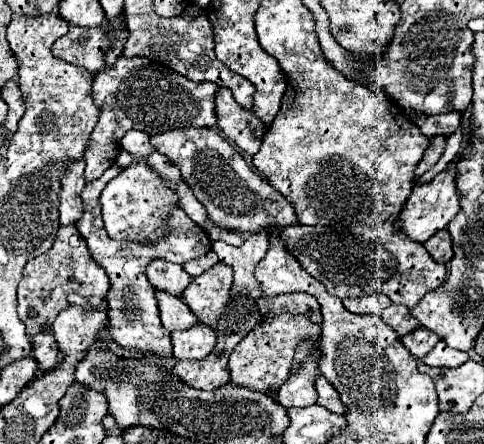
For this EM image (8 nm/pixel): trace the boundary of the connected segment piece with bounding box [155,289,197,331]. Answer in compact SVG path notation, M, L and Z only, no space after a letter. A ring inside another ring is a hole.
M155 289L155 297L159 303L161 321L163 321L165 329L169 329L169 331L187 329L197 323L197 317L191 313L191 309L179 297L173 297L171 293L159 291L159 289Z

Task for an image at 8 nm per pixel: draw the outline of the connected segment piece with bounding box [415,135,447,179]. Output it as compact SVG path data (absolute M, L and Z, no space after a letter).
M433 135L433 137L429 137L429 147L425 149L423 159L415 167L415 179L419 179L423 173L427 173L439 161L439 157L445 151L445 145L447 145L447 137L445 135Z

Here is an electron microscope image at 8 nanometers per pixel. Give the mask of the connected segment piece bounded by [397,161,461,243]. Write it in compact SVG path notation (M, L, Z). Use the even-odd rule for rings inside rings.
M451 161L447 169L441 171L433 181L423 185L413 185L413 193L399 215L397 227L401 227L413 241L423 243L427 241L427 237L431 237L431 233L445 229L447 223L459 213L461 209L459 201L461 201L461 193L457 189L457 161Z

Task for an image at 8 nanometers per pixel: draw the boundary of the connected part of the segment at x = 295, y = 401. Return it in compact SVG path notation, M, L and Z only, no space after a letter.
M307 339L295 353L297 367L291 371L291 377L279 389L279 403L283 407L309 407L317 401L315 381L319 377L319 359L321 359L321 339Z

